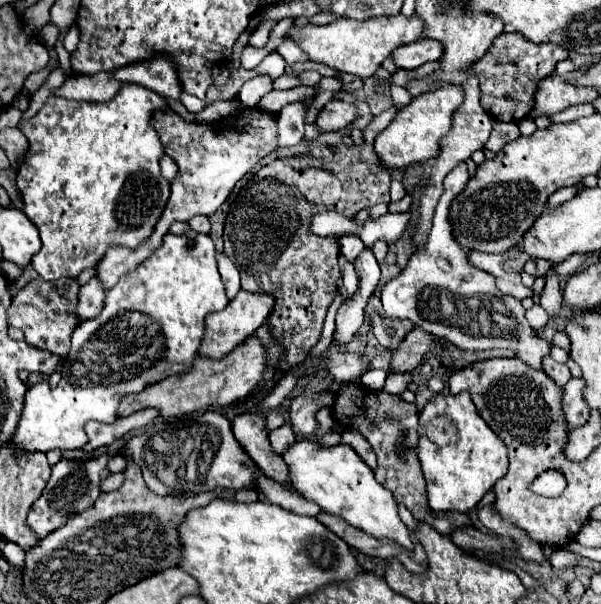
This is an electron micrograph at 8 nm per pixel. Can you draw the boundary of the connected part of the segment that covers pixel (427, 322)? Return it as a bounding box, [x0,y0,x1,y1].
[382,164,550,368]

